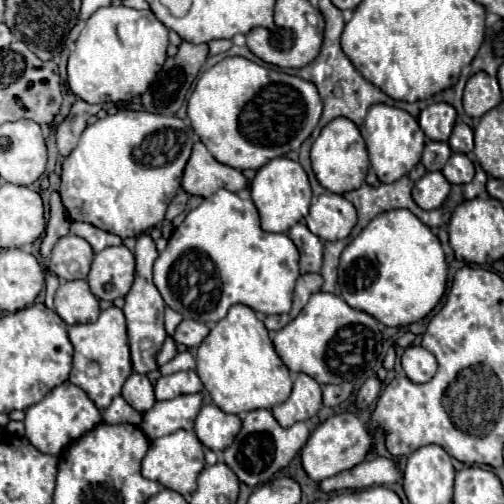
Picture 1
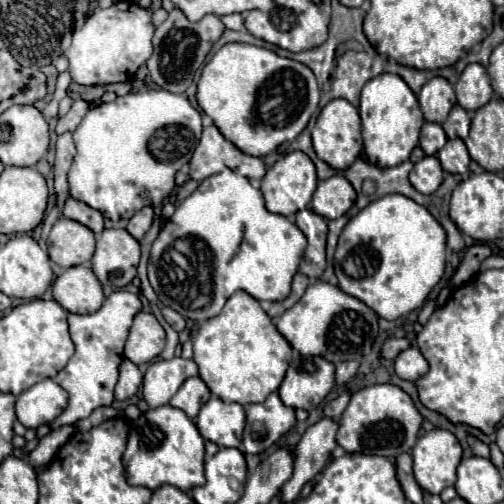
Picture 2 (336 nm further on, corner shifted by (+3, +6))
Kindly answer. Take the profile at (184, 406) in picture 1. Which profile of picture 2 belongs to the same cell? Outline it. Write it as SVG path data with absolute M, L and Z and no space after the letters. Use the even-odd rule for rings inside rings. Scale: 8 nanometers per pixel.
M189 377L179 391L171 397L171 405L177 409L183 409L189 419L197 419L197 413L201 409L201 405L211 397L211 391L207 389L207 385L203 383L201 377Z

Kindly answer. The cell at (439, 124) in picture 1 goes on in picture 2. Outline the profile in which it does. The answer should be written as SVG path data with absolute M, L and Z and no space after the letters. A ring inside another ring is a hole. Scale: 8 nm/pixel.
M433 77L423 85L417 99L425 115L425 121L443 123L451 107L455 105L455 91L447 79Z

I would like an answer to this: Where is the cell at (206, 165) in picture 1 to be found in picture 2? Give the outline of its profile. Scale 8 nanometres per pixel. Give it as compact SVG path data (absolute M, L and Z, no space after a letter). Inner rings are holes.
M215 125L205 127L201 141L189 161L189 177L203 181L205 177L219 173L223 167L239 171L249 179L261 179L267 171L261 157L245 155L239 151L229 139L221 135Z

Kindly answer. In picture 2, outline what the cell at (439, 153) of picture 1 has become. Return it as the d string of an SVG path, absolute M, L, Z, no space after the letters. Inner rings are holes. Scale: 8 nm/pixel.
M425 123L421 127L421 149L427 153L427 155L435 155L443 145L445 145L447 137L445 137L445 131L439 123Z

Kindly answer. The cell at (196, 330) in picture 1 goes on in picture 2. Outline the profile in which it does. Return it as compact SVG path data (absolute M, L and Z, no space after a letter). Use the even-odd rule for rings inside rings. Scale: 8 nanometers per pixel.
M163 307L161 309L161 315L163 315L163 319L169 323L169 325L173 325L175 327L175 331L183 331L187 325L185 325L185 319L177 313L177 311L173 311L173 309L169 309L169 307Z

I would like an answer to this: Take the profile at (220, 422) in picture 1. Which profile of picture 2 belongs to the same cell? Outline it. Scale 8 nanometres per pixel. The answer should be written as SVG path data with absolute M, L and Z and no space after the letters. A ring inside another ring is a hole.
M211 397L199 411L197 429L203 439L217 443L219 447L241 449L245 427L245 411L239 403L225 403L219 397Z

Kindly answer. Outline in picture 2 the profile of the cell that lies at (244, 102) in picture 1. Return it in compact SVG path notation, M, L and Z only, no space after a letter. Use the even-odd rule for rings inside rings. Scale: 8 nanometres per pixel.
M227 43L205 65L197 83L197 101L199 107L221 129L221 133L225 133L225 137L229 137L229 141L233 141L243 153L263 157L269 151L275 151L281 143L293 141L307 127L311 115L319 105L319 85L313 77L313 71L299 61L279 57L275 51L269 51L265 47Z

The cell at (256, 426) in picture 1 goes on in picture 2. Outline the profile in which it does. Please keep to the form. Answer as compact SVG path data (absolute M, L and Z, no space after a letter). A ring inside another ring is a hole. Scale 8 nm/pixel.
M271 393L265 403L247 405L247 425L243 433L243 447L247 453L267 451L283 433L295 425L295 411L285 407L277 393Z

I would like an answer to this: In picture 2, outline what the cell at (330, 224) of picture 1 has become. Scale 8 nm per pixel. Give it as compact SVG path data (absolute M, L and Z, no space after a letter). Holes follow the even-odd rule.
M333 175L325 181L319 181L313 193L313 211L321 213L325 219L339 219L355 203L355 189L343 175Z

